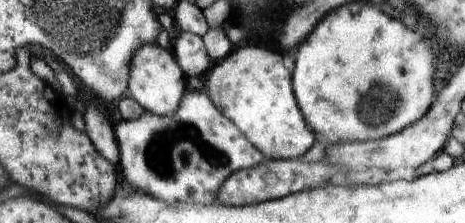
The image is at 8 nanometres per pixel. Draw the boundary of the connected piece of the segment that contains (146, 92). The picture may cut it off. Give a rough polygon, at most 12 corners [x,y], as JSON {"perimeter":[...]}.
{"perimeter":[[171,49],[134,51],[128,96],[172,116],[188,78]]}

